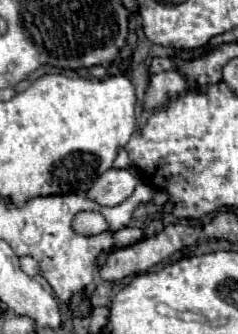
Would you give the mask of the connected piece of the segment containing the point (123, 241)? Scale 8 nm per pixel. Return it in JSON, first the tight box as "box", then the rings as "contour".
{"box":[113,227,143,249],"contour":[[[125,227],[119,231],[113,231],[113,239],[115,239],[115,247],[123,249],[123,247],[129,247],[129,245],[135,245],[137,241],[141,241],[143,231],[137,227]]]}

